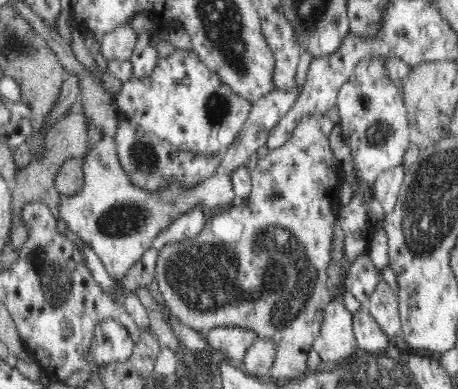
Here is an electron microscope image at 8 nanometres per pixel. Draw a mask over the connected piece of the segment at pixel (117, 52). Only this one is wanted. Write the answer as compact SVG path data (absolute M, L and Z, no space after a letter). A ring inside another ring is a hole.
M128 23L104 35L97 34L97 37L107 62L131 60L137 35Z

